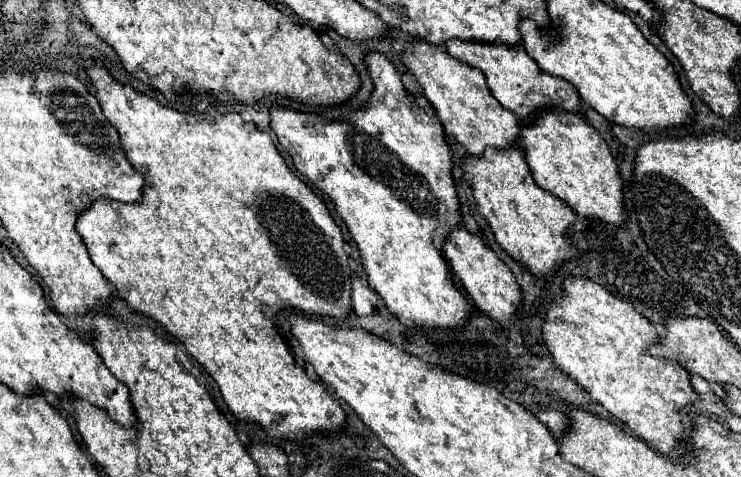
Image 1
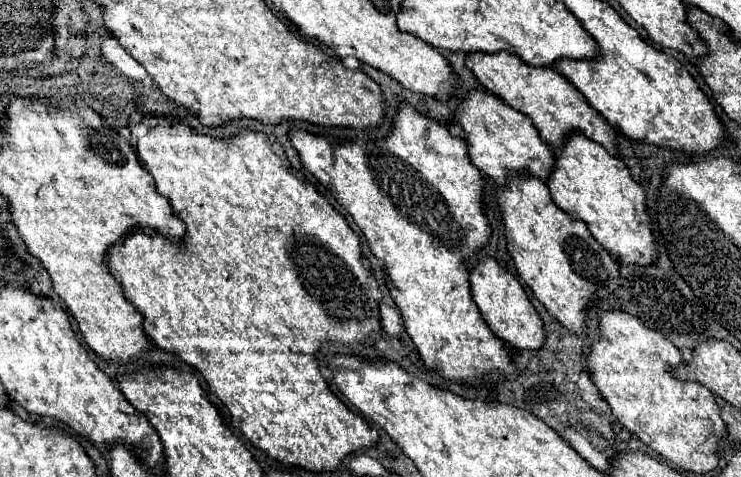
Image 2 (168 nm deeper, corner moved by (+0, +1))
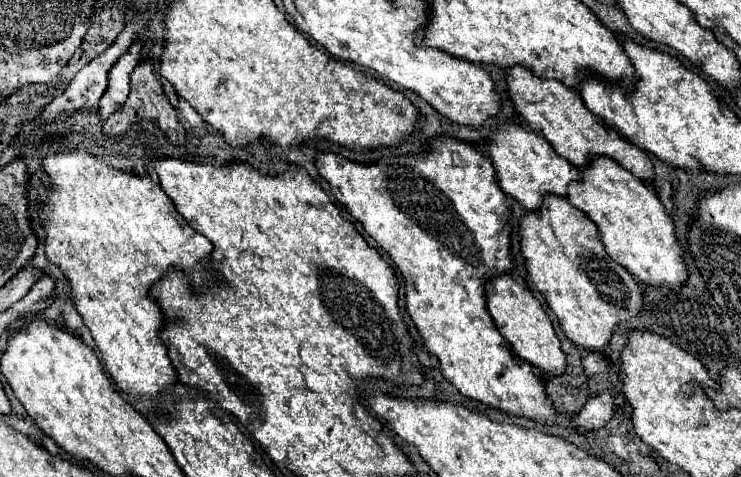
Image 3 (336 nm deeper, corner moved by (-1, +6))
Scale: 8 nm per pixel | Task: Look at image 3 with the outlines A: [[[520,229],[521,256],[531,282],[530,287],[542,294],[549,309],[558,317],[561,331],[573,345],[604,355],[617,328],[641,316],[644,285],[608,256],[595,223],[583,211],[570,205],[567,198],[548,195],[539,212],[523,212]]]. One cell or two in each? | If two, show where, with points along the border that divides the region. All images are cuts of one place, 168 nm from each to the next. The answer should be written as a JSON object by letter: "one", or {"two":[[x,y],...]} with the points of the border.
{"A":"one"}

